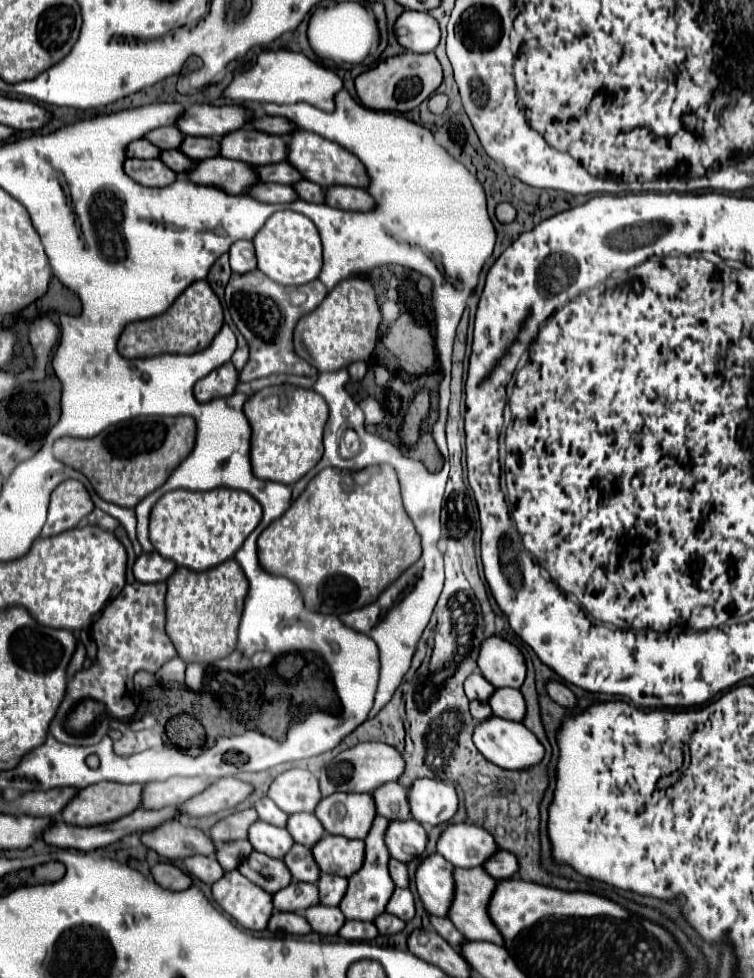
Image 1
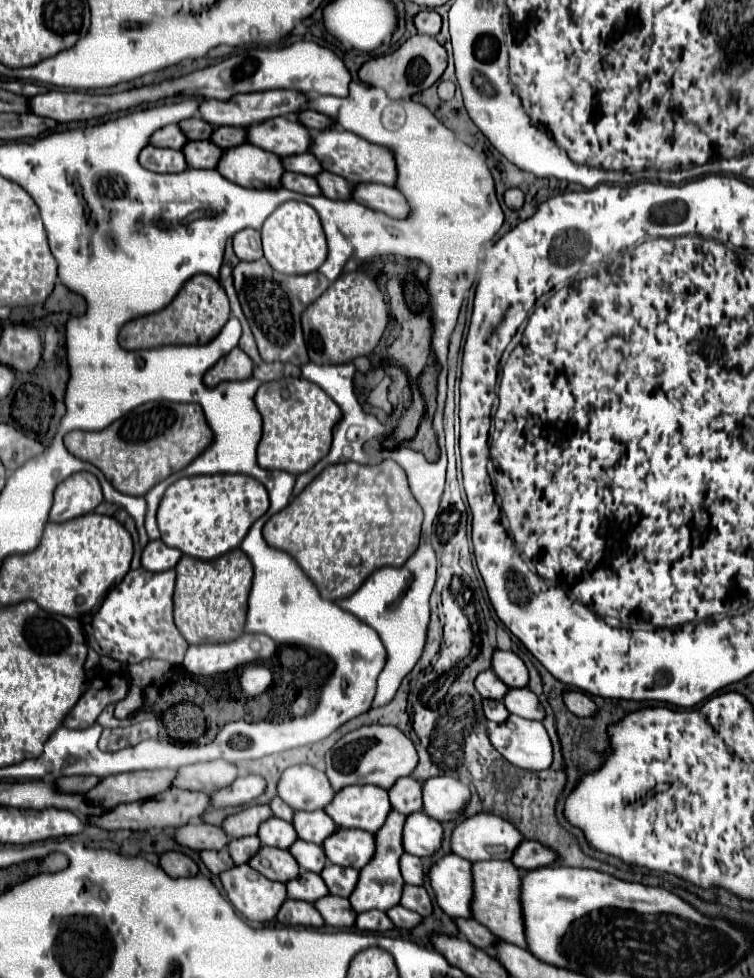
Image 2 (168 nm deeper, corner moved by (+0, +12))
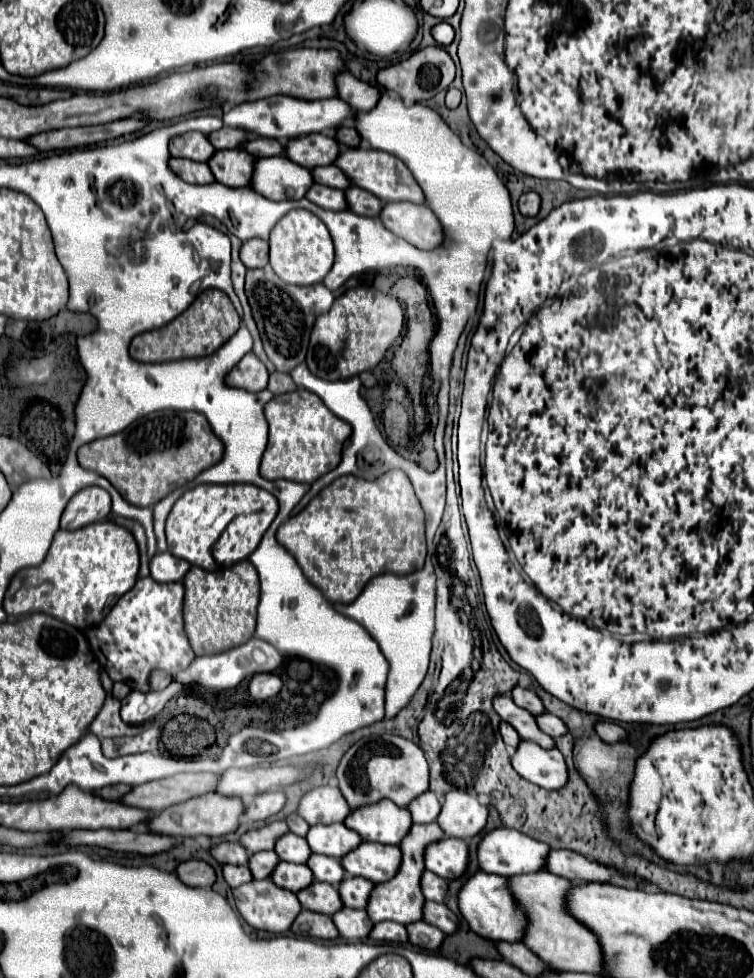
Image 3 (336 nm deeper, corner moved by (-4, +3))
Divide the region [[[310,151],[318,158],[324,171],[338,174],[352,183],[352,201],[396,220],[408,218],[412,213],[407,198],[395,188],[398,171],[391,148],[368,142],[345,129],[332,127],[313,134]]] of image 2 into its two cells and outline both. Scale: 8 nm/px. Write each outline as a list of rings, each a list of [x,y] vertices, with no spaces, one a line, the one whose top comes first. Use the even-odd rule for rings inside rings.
[[[332,127],[313,134],[310,147],[311,154],[315,155],[326,172],[338,174],[345,178],[352,186],[366,183],[379,183],[395,187],[397,182],[397,163],[391,148],[368,142],[365,138],[348,132],[345,129]]]
[[[359,184],[354,187],[352,201],[400,220],[408,218],[412,213],[407,198],[401,193],[397,188],[385,184]]]

